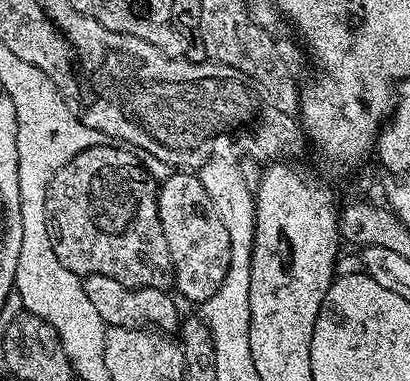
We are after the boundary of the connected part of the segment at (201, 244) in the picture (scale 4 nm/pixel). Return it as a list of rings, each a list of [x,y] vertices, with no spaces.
[[[177,171],[164,184],[161,183],[157,196],[157,210],[160,213],[161,230],[166,236],[168,253],[171,255],[174,290],[178,296],[187,300],[204,304],[227,279],[227,267],[231,263],[231,235],[227,235],[227,227],[223,219],[219,219],[219,211],[215,211],[215,203],[211,203],[211,195],[203,191],[201,181],[189,171]]]

